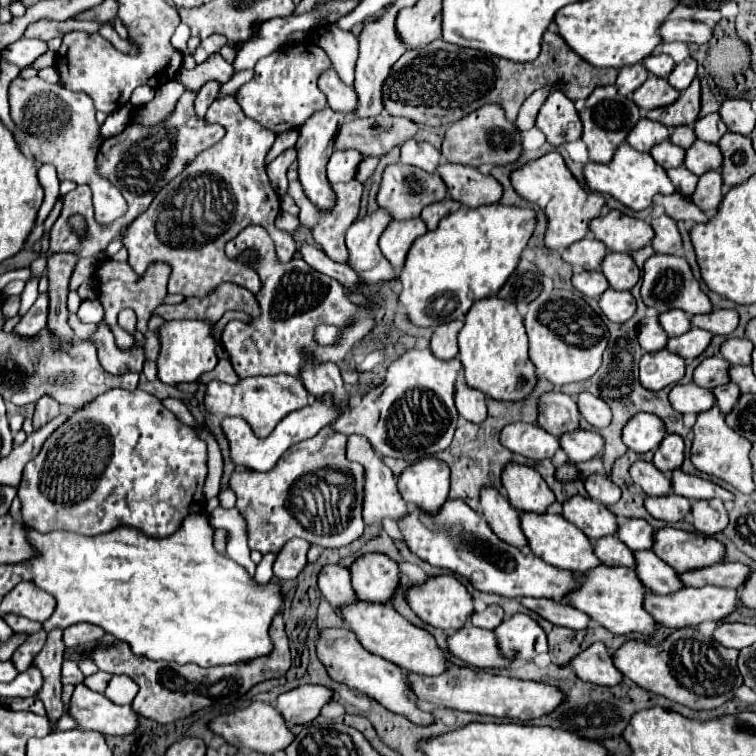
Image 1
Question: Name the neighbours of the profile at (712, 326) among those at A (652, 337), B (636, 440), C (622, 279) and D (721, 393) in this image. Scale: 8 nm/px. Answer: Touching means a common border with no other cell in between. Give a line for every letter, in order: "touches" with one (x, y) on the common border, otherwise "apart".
A: apart
B: apart
C: apart
D: apart

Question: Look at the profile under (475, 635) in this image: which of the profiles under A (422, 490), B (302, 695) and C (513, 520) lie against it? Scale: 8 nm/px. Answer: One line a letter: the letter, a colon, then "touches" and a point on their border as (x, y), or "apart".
A: apart
B: apart
C: apart

